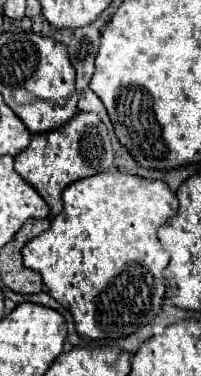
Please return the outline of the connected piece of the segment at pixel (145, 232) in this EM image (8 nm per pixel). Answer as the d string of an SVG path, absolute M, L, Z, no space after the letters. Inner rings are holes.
M102 172L86 180L78 180L62 194L64 210L58 214L50 230L42 232L22 248L26 268L36 270L50 290L50 296L74 316L78 334L84 340L108 340L134 334L140 326L150 324L162 312L164 284L162 270L170 256L162 252L156 230L178 212L176 194L162 180L142 180L122 172Z

